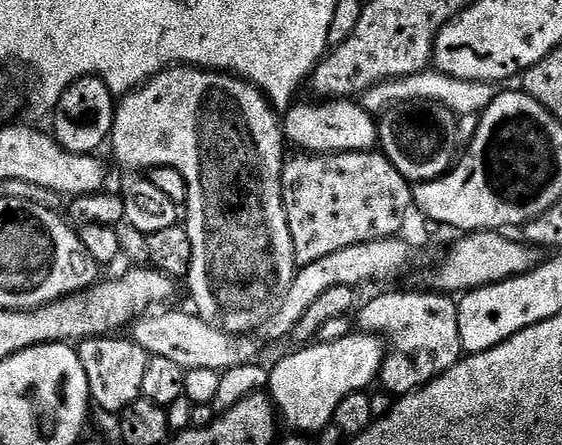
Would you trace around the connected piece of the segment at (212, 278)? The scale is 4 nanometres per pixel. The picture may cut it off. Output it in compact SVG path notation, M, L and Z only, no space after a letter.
M191 66L166 68L128 95L119 97L112 123L111 148L124 168L151 170L170 166L186 178L186 224L190 242L196 247L186 277L188 292L196 307L193 309L222 332L248 334L251 328L259 329L280 307L298 271L280 181L286 141L281 117L268 97L256 85L231 72Z

